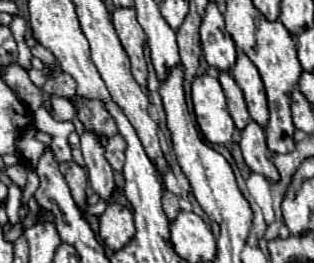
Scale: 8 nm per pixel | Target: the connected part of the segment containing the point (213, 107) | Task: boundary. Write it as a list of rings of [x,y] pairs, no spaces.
[[[211,74],[197,76],[191,84],[191,100],[197,124],[211,144],[227,144],[233,138],[235,126],[227,110],[225,94],[219,80]]]

